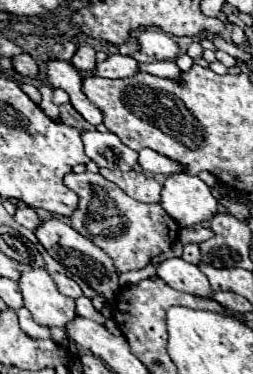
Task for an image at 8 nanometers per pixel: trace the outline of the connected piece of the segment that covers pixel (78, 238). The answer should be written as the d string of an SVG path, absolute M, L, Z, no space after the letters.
M56 216L44 220L44 222L34 230L34 234L36 234L38 242L46 248L46 252L48 252L54 260L58 260L60 264L64 264L70 274L82 278L88 286L92 286L94 290L98 290L100 294L104 294L108 302L116 296L116 292L120 290L120 286L118 286L118 274L116 274L116 270L114 270L114 266L112 266L110 256L108 256L102 248L98 248L92 240L84 238L80 232L76 232L72 226L68 226L66 222L58 220Z

